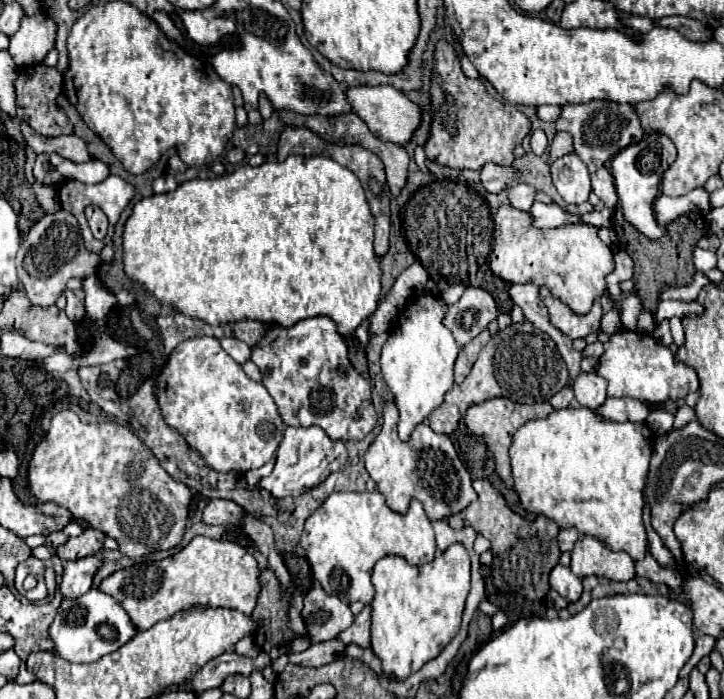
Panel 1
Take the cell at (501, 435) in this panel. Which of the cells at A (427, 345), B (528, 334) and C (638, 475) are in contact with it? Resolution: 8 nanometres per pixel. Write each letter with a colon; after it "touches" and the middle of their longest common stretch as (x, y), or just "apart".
A: apart
B: touches (496, 397)
C: touches (509, 448)

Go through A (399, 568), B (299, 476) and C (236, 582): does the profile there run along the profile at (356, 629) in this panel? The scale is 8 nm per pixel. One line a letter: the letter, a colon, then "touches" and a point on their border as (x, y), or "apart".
A: touches (370, 625)
B: apart
C: apart

